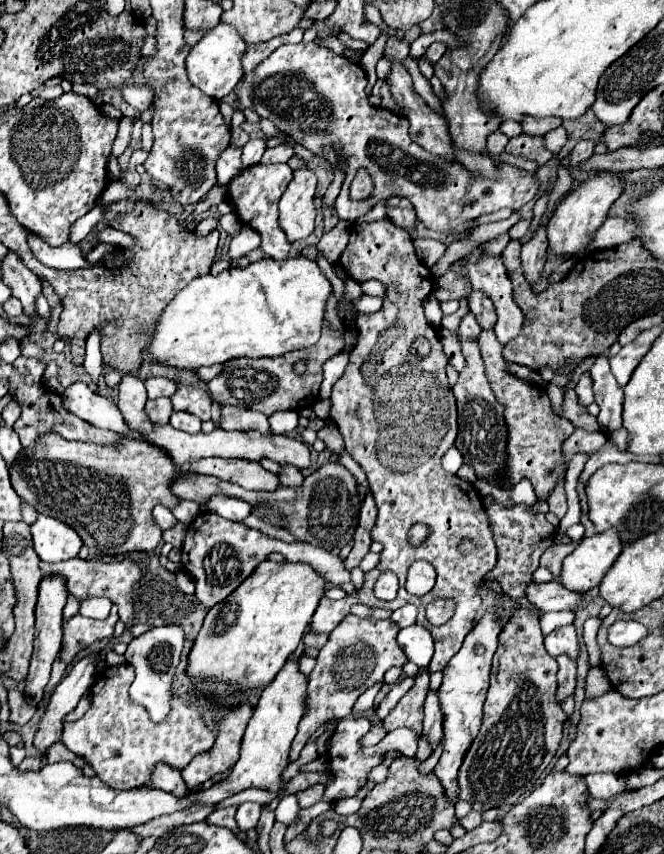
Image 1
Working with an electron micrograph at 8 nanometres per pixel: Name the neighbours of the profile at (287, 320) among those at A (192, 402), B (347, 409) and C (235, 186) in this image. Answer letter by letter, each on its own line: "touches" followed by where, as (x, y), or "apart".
A: touches (186, 370)
B: apart
C: touches (276, 258)

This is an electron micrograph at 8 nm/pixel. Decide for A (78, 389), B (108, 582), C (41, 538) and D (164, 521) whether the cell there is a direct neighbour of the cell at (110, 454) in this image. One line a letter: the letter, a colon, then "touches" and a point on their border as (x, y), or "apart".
A: touches (132, 436)
B: touches (108, 556)
C: touches (64, 523)
D: touches (152, 517)

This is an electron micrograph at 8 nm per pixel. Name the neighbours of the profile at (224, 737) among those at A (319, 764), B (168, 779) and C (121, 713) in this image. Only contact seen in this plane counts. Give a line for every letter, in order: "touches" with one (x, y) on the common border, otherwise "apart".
A: apart
B: touches (184, 781)
C: touches (201, 752)

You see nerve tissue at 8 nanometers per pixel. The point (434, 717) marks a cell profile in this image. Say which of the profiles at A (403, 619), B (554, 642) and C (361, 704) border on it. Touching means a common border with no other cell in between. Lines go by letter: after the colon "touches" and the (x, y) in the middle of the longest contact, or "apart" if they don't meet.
A: apart
B: apart
C: apart

